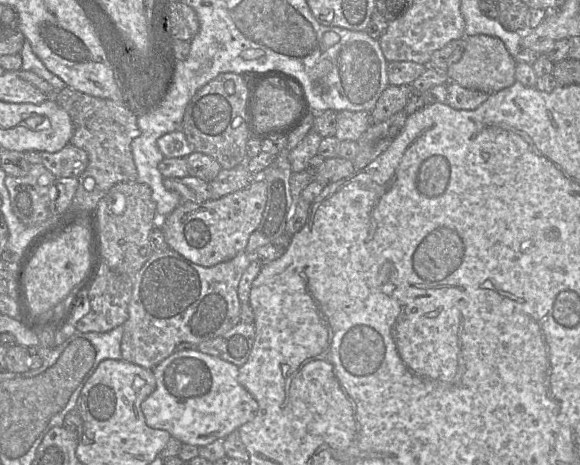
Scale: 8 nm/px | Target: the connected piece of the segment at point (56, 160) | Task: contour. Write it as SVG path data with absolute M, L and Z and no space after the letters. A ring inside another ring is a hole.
M68 143L56 153L40 152L42 164L55 178L79 177L88 166L88 154Z

